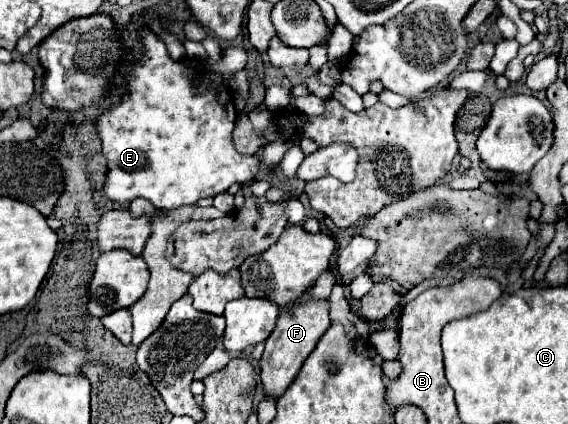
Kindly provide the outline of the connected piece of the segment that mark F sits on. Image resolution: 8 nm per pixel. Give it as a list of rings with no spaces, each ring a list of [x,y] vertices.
[[[306,298],[304,302],[294,302],[290,310],[284,310],[278,320],[274,332],[266,340],[266,350],[260,358],[260,378],[264,384],[266,394],[280,396],[298,376],[304,360],[310,356],[310,352],[316,348],[318,340],[324,336],[324,332],[330,326],[330,302],[326,298]]]

